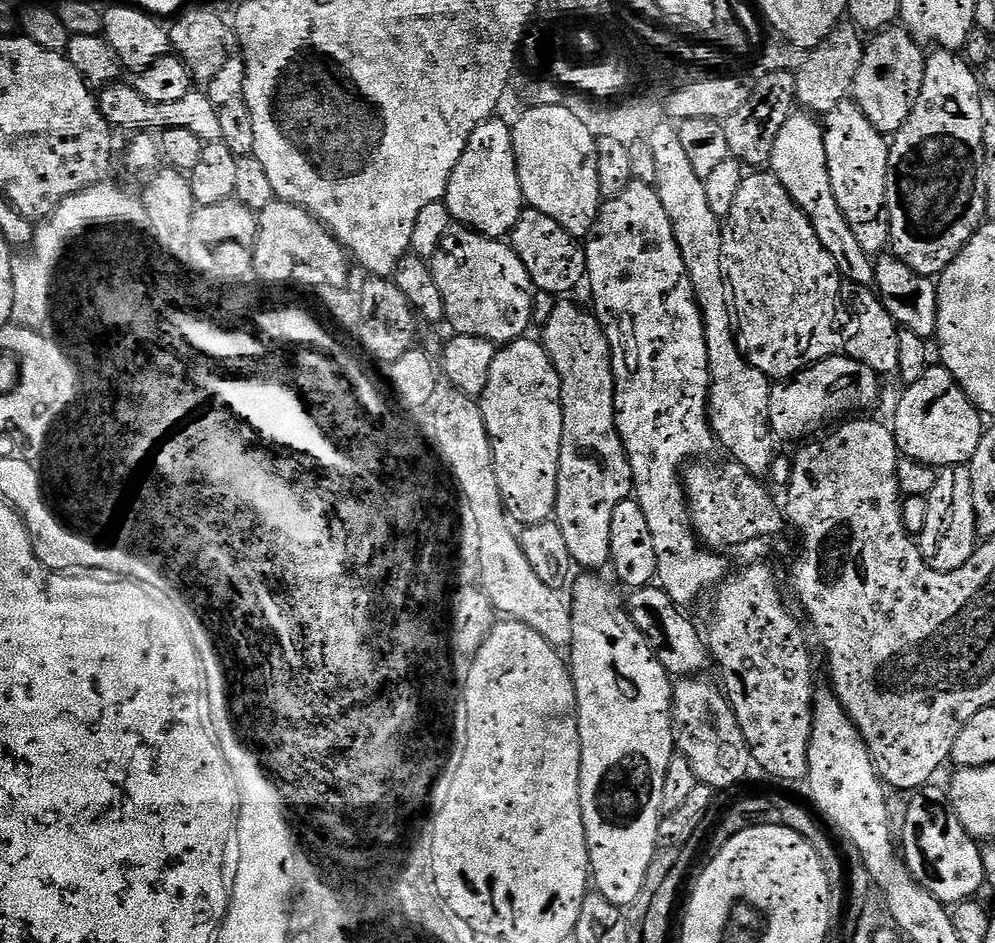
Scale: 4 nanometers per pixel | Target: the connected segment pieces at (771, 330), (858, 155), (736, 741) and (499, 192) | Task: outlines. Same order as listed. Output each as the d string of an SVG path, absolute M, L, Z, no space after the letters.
M752 170L743 177L734 197L733 206L723 221L722 231L724 234L724 274L728 277L728 287L734 309L734 324L738 329L738 340L742 345L742 351L748 363L754 365L758 370L762 370L764 376L779 382L797 376L801 370L809 368L812 364L817 364L819 360L826 360L830 356L837 355L842 344L842 336L836 333L836 307L841 307L842 304L840 271L834 262L834 258L830 256L830 250L826 250L826 246L818 238L810 218L794 202L794 198L790 198L786 186L782 186L782 182L778 182L778 178L772 171Z
M846 99L822 120L826 142L826 166L838 210L846 218L854 238L870 254L880 254L889 247L888 234L888 149L885 133L879 132L851 99Z
M680 678L672 694L674 744L690 762L697 781L713 790L732 788L753 763L735 711L719 687L704 678Z
M493 118L482 122L473 130L466 142L462 158L458 158L458 166L454 166L443 203L447 204L448 215L457 225L493 238L504 238L511 233L526 205L522 194L522 182L518 182L518 166L514 158L509 121Z

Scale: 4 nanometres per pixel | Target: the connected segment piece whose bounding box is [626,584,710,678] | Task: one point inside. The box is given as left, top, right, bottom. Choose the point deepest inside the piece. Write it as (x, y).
(677, 643)

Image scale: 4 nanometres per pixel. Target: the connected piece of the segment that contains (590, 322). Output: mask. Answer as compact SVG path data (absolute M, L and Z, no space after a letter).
M560 304L548 316L544 324L544 336L542 335L544 349L548 357L554 362L554 366L560 375L560 401L562 402L562 450L558 462L558 494L556 495L556 510L554 521L561 528L562 535L566 538L566 546L569 547L569 554L577 565L584 567L584 570L600 570L600 567L607 565L610 560L610 518L614 518L614 506L618 502L629 499L633 495L632 471L628 455L624 449L623 442L616 429L616 375L612 373L612 345L608 343L608 335L604 332L604 325L596 319L591 311L579 308L576 304Z

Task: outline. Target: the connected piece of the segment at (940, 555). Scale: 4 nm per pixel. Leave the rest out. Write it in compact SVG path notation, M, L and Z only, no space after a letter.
M964 466L943 469L936 477L936 485L927 502L928 517L922 529L923 551L939 572L960 568L976 553L978 547L971 471Z

